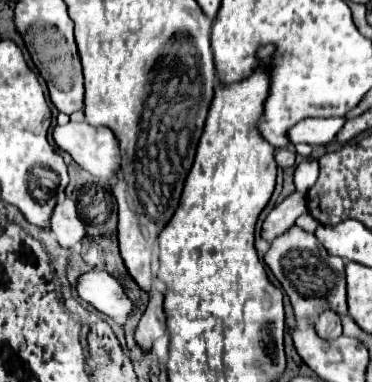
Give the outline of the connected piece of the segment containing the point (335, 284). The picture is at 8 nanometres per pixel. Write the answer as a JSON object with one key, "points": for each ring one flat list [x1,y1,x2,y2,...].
{"points":[[298,225,290,227,286,233,272,241,268,253,264,255,264,261,288,293,298,321,314,321,324,309,332,309,340,315,346,313,344,261,340,257,328,255,314,233,308,233]]}

